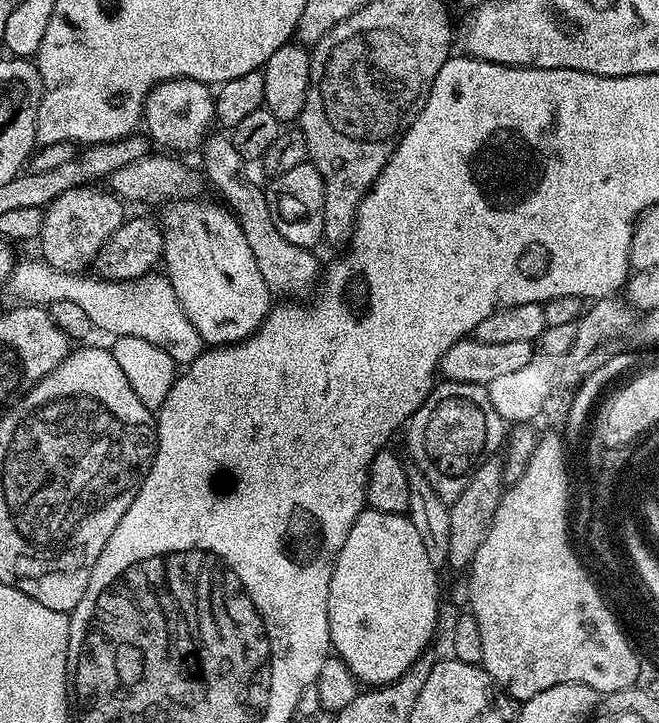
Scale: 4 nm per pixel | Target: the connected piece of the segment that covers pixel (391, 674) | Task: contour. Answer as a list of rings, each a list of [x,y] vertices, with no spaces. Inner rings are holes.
[[[365,507],[364,511],[358,514],[354,526],[350,526],[350,534],[346,534],[346,542],[342,542],[342,550],[336,559],[334,574],[330,578],[330,602],[328,603],[328,613],[330,614],[330,638],[332,639],[332,652],[339,656],[342,662],[350,670],[350,674],[356,676],[361,685],[381,688],[384,684],[394,682],[414,666],[414,662],[426,651],[429,651],[428,643],[432,640],[432,635],[436,632],[436,619],[440,616],[440,580],[438,570],[430,566],[430,558],[426,555],[426,546],[422,546],[422,538],[418,535],[418,530],[414,522],[409,520],[404,514],[386,514],[382,510],[374,510]]]

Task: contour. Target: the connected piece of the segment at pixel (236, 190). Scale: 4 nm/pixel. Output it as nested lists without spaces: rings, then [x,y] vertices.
[[[212,134],[205,139],[202,145],[204,152],[203,175],[207,183],[212,184],[225,196],[227,207],[234,211],[239,220],[242,230],[246,234],[246,243],[249,244],[251,252],[254,253],[254,262],[258,262],[258,270],[266,286],[280,298],[296,298],[299,292],[304,292],[312,283],[317,283],[322,272],[322,264],[316,261],[316,252],[311,248],[294,246],[294,242],[286,242],[282,234],[274,226],[274,218],[270,214],[270,206],[261,189],[256,189],[250,181],[244,180],[244,168],[246,162],[234,150],[231,139],[227,135],[216,136]]]

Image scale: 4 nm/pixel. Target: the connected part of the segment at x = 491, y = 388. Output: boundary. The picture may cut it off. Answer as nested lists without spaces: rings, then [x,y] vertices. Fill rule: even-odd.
[[[576,325],[548,326],[538,341],[538,351],[526,366],[494,378],[494,382],[487,384],[490,402],[494,402],[494,410],[505,422],[512,424],[526,424],[535,421],[535,416],[548,404],[548,399],[554,396],[554,385],[557,383],[558,365],[576,337]]]

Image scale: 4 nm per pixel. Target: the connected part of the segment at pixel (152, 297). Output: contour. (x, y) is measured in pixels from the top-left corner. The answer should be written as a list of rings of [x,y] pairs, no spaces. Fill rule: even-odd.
[[[43,258],[35,259],[17,259],[13,263],[6,285],[6,291],[16,299],[13,301],[28,306],[74,302],[90,317],[93,329],[100,331],[101,328],[102,331],[109,332],[109,337],[112,338],[142,338],[145,342],[158,346],[158,350],[166,350],[166,354],[170,354],[170,358],[177,362],[194,361],[205,351],[202,334],[198,334],[194,322],[186,318],[167,275],[147,274],[136,280],[105,280],[91,275],[88,277],[88,274],[63,272],[47,264]]]

